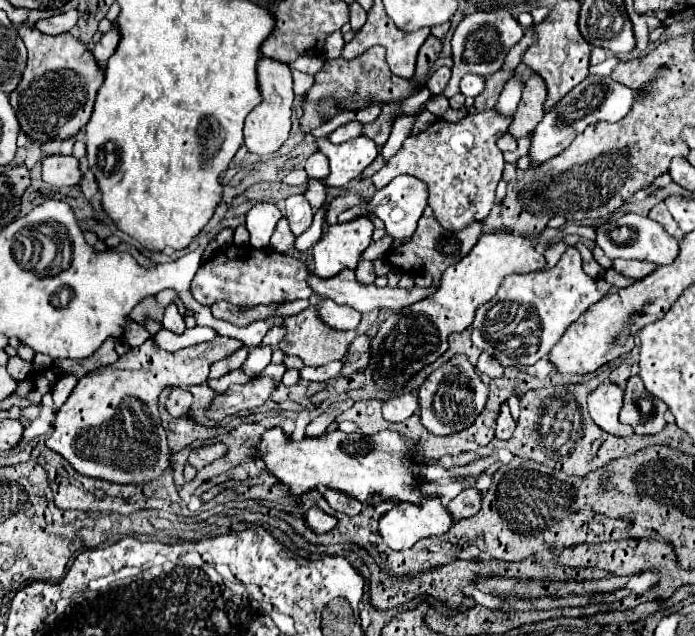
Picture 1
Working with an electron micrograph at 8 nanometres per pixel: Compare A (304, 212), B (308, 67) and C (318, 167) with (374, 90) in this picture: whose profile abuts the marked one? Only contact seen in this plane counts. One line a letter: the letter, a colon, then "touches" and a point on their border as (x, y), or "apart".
A: apart
B: touches (321, 68)
C: apart

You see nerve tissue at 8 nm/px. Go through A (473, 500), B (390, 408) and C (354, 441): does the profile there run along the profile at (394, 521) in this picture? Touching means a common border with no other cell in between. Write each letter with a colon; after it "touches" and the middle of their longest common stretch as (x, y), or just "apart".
A: touches (450, 513)
B: apart
C: touches (411, 501)

